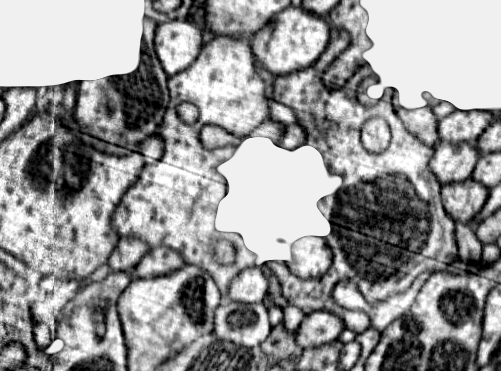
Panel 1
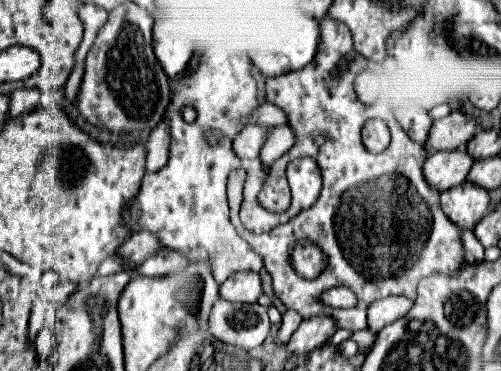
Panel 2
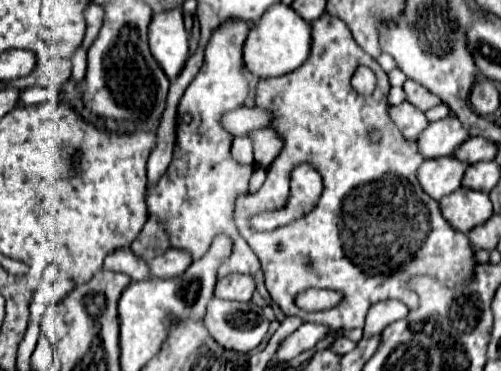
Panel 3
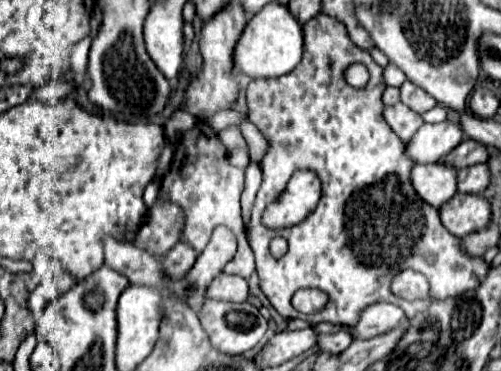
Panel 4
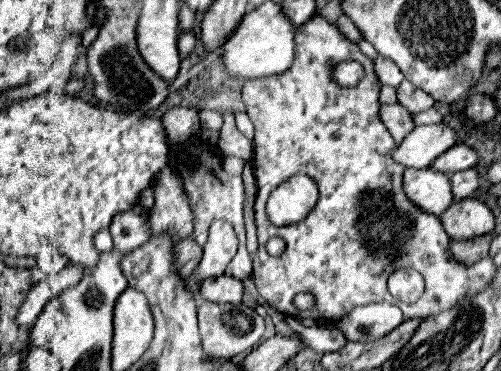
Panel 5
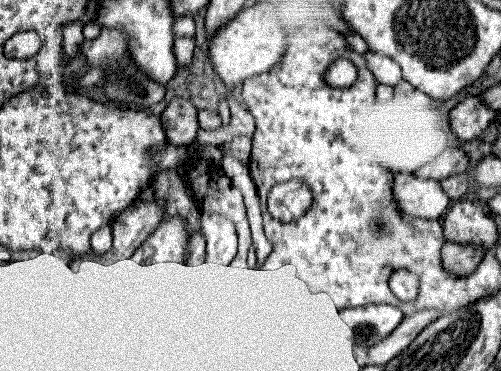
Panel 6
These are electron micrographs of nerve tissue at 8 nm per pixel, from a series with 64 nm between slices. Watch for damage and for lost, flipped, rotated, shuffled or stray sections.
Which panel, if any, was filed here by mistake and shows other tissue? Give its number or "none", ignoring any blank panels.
none

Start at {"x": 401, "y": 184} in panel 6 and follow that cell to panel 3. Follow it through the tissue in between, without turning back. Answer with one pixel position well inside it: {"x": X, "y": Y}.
{"x": 440, "y": 177}

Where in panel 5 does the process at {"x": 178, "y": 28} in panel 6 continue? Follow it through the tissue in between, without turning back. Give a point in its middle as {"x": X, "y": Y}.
{"x": 186, "y": 15}

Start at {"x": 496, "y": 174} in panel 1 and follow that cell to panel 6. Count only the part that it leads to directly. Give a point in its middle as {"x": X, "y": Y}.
{"x": 455, "y": 187}

